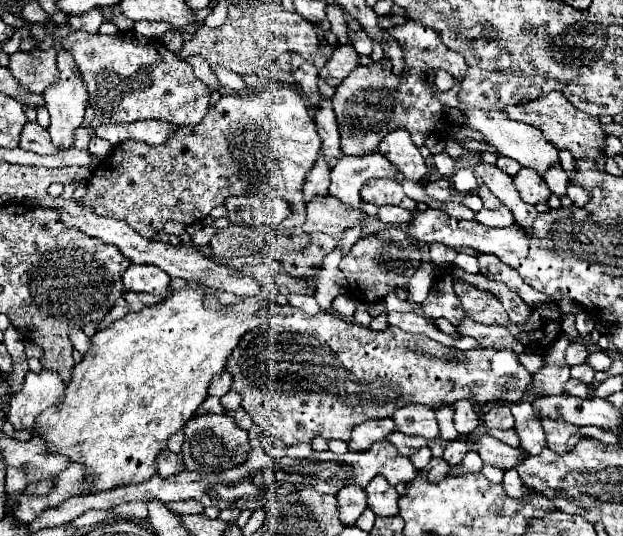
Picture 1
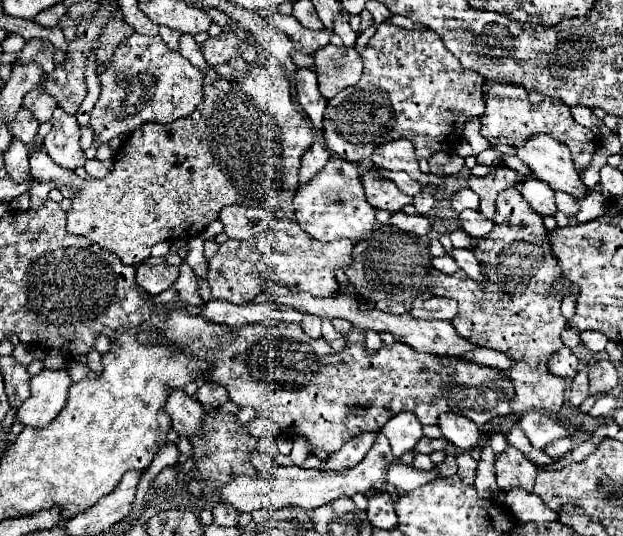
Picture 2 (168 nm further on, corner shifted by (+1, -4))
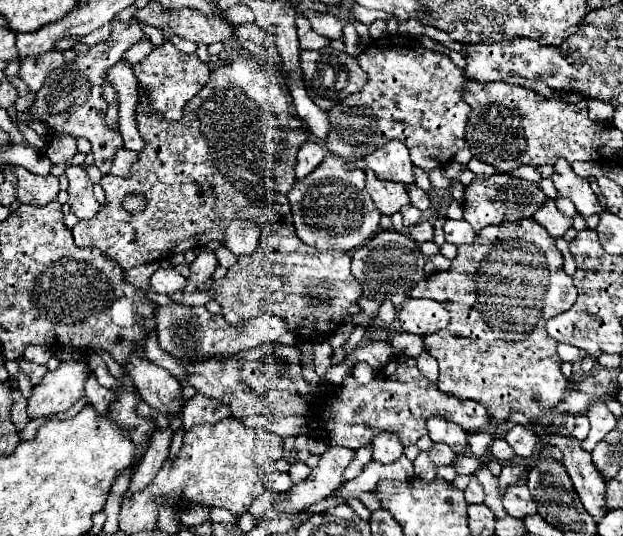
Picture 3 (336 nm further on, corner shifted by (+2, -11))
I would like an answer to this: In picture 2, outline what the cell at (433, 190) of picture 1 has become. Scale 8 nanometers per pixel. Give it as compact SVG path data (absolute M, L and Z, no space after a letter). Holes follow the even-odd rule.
M419 192L417 196L413 196L413 206L415 206L417 214L421 214L421 216L425 216L433 208L433 204L435 204L435 198L427 192Z

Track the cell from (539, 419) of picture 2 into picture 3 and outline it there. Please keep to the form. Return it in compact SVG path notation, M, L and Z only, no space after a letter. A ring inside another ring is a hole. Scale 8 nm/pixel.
M514 425L508 433L506 433L506 441L512 445L514 453L520 457L530 457L536 451L536 441L538 437L534 435L532 429L524 427L524 425Z

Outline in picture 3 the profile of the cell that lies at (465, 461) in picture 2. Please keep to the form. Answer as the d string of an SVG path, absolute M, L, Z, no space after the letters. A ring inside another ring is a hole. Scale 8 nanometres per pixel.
M474 475L470 477L470 485L466 487L464 495L466 495L466 501L468 501L468 503L482 503L482 501L484 501L482 485L480 485L480 481L478 481Z

